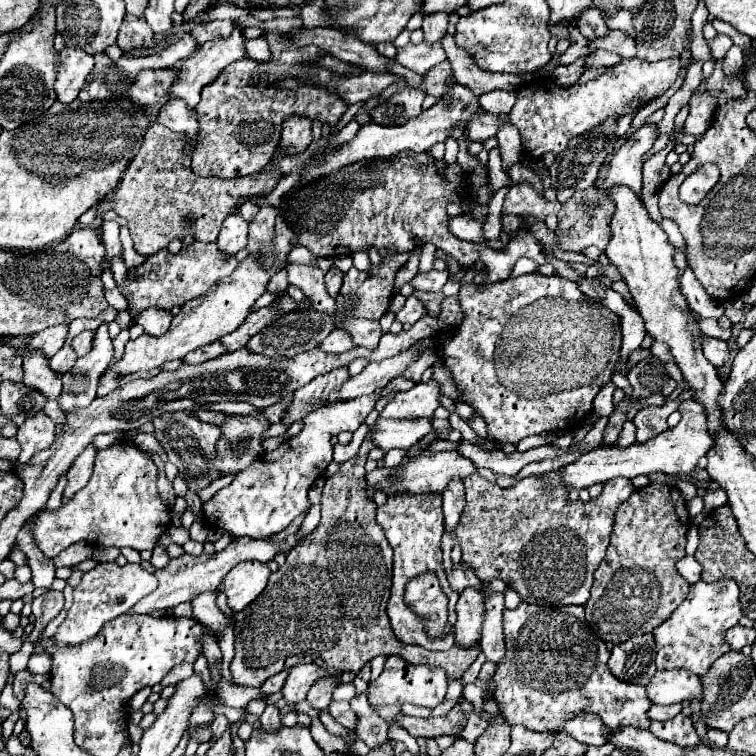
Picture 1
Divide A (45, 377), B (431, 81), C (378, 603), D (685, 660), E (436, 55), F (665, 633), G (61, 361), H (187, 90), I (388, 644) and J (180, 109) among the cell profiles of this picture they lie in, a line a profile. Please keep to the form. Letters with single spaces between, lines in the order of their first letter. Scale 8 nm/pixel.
A
B
C I
D F
E
G
H
J

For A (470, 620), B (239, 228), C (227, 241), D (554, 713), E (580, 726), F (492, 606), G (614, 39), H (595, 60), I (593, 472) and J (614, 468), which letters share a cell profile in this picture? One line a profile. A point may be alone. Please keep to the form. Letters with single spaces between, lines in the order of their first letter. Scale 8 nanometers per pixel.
A
B C
D
E
F
G
H
I J

